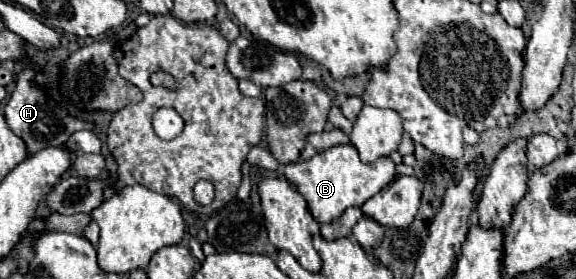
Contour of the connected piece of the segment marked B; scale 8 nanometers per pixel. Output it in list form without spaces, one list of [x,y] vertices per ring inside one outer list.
[[[257,145],[249,151],[247,163],[269,171],[277,171],[291,185],[295,185],[297,191],[305,197],[309,213],[317,223],[329,223],[337,219],[347,207],[361,207],[367,199],[371,199],[375,193],[379,193],[395,179],[395,163],[389,157],[381,157],[373,163],[361,163],[357,149],[353,145],[337,145],[329,151],[317,153],[309,161],[297,161],[289,165],[277,163],[265,147]]]

